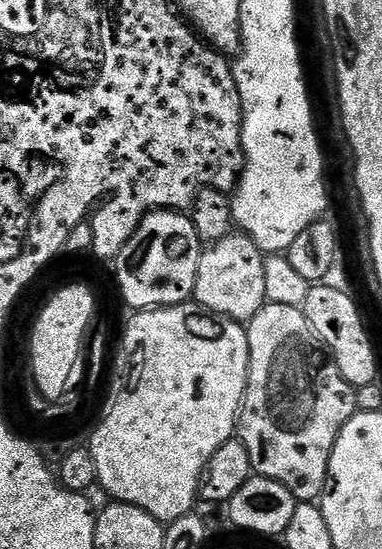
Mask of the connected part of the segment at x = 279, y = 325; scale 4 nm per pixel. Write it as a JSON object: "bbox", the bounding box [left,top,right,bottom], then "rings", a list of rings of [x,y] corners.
{"bbox":[239,302,359,501],"rings":[[[267,302],[259,310],[259,314],[255,314],[248,320],[247,331],[249,333],[249,385],[245,387],[245,398],[241,406],[239,438],[247,446],[247,452],[251,454],[254,473],[259,476],[266,476],[283,486],[287,486],[287,490],[291,490],[298,501],[320,501],[329,484],[329,463],[331,462],[331,454],[333,453],[335,442],[339,438],[345,423],[352,416],[356,416],[359,411],[356,391],[353,385],[347,382],[347,378],[343,378],[339,366],[333,361],[333,353],[330,352],[328,346],[323,342],[323,338],[319,338],[315,326],[311,326],[311,322],[305,317],[304,307],[277,305]]]}

